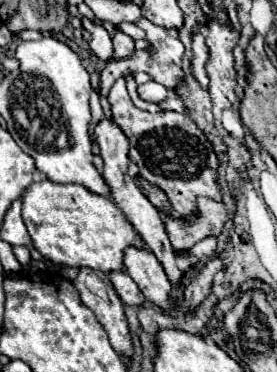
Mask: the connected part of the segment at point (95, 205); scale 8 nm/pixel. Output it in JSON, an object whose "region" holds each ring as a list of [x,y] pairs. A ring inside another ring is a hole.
{"region":[[[48,179],[34,181],[22,195],[22,219],[24,219],[24,225],[28,227],[28,233],[30,233],[30,239],[32,239],[32,245],[36,247],[36,251],[44,259],[48,259],[56,265],[90,267],[90,269],[96,269],[102,273],[110,273],[116,269],[124,269],[122,251],[126,245],[142,245],[140,235],[126,221],[124,213],[108,197],[94,195],[82,185],[58,185]]]}

